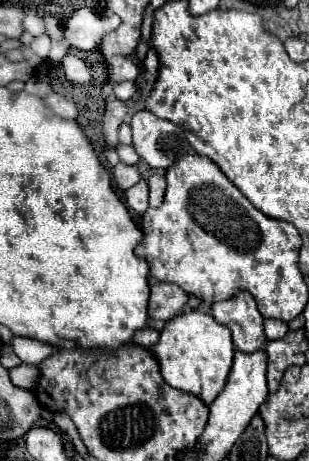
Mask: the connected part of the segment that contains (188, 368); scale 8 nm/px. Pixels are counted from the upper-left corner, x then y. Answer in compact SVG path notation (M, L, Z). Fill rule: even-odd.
M189 311L171 319L163 327L159 341L151 347L151 351L159 361L161 375L167 385L197 395L207 405L211 405L219 391L225 387L235 353L231 331L219 325L211 315L197 311Z

